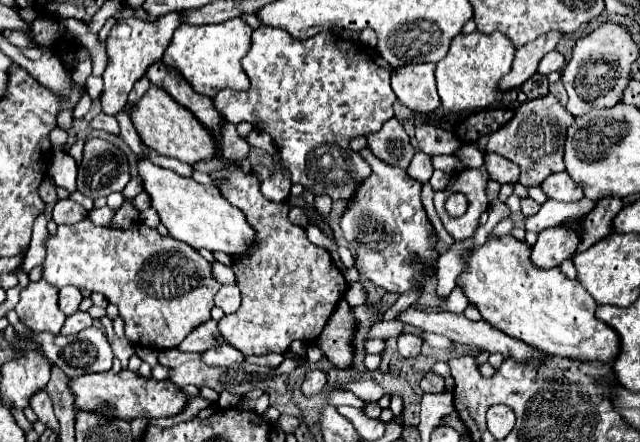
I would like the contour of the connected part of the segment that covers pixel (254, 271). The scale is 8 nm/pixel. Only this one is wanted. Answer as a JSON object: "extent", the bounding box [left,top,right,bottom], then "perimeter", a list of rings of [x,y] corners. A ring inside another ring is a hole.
{"extent":[210,165,348,355],"perimeter":[[[226,165],[224,171],[210,173],[210,177],[226,179],[220,185],[222,195],[230,199],[234,207],[242,209],[256,229],[254,251],[240,255],[234,267],[242,291],[242,305],[236,313],[224,315],[218,321],[224,339],[244,355],[286,353],[294,339],[306,343],[318,339],[322,327],[348,289],[330,253],[312,245],[306,239],[306,231],[288,221],[286,203],[272,203],[260,193],[260,183],[254,173],[244,173],[240,167]]]}

